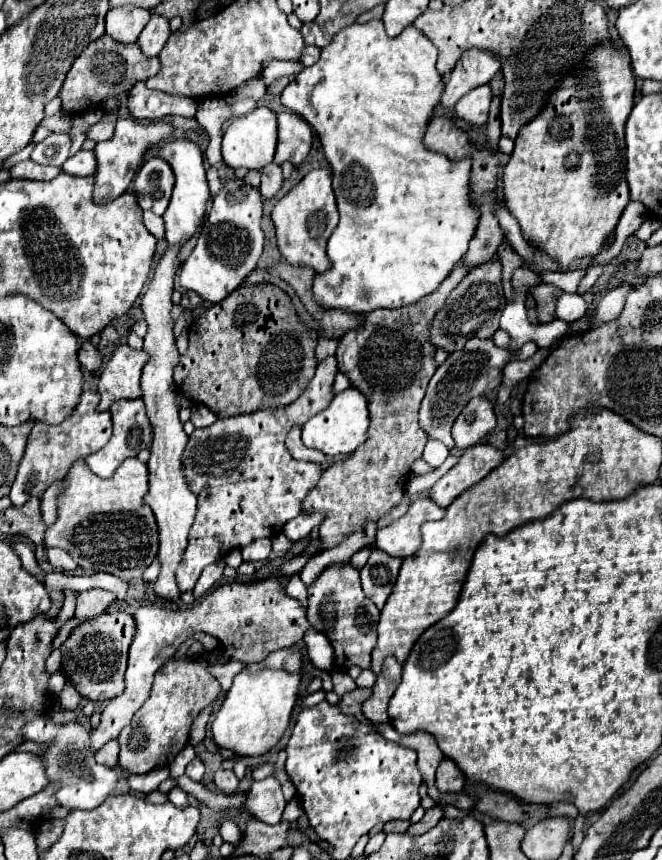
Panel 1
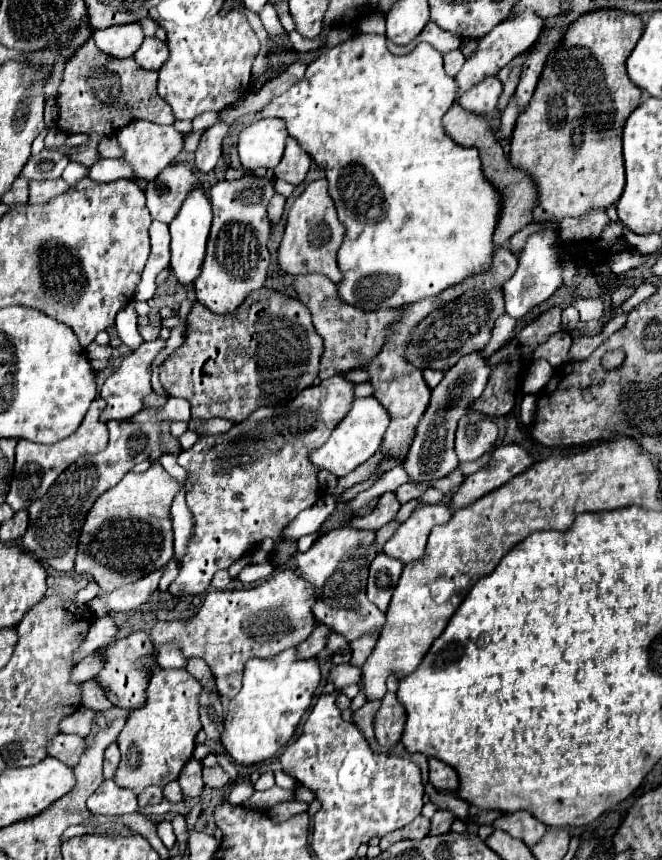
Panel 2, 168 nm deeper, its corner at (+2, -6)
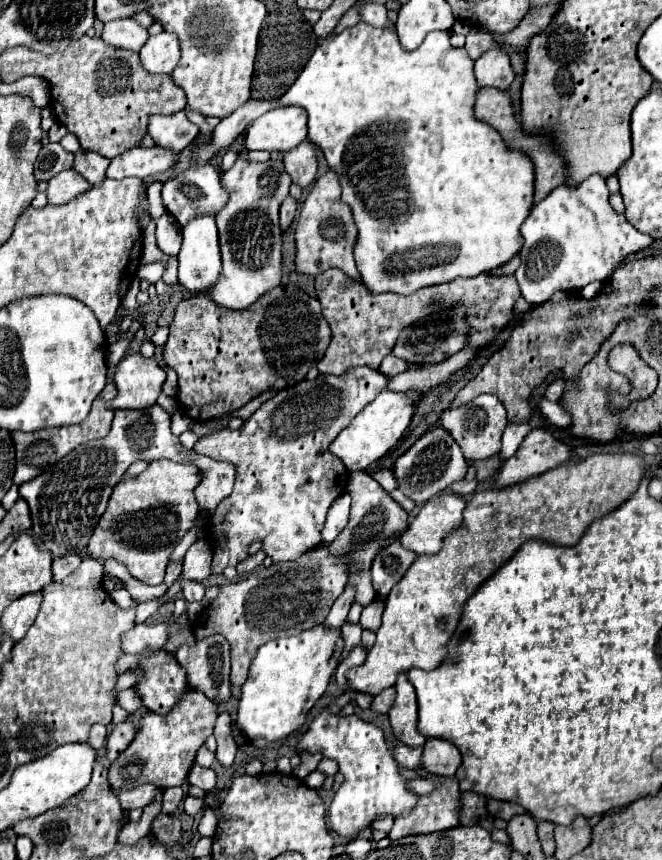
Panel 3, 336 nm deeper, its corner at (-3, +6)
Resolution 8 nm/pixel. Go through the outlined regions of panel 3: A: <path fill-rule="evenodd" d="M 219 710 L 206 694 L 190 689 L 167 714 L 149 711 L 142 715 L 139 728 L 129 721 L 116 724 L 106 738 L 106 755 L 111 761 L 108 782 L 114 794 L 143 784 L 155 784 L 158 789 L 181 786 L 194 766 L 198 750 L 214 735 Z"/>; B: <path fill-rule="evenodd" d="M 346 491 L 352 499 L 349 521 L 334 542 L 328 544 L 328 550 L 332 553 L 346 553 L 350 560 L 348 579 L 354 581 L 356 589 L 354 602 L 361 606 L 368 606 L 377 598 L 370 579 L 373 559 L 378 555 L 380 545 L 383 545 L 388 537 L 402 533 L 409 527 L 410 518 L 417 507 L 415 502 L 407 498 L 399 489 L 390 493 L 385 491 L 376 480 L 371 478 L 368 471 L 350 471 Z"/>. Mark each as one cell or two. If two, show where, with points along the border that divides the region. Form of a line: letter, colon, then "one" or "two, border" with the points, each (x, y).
A: two, border (138, 728), (128, 746), (112, 763)
B: two, border (390, 492), (390, 495), (411, 514)

